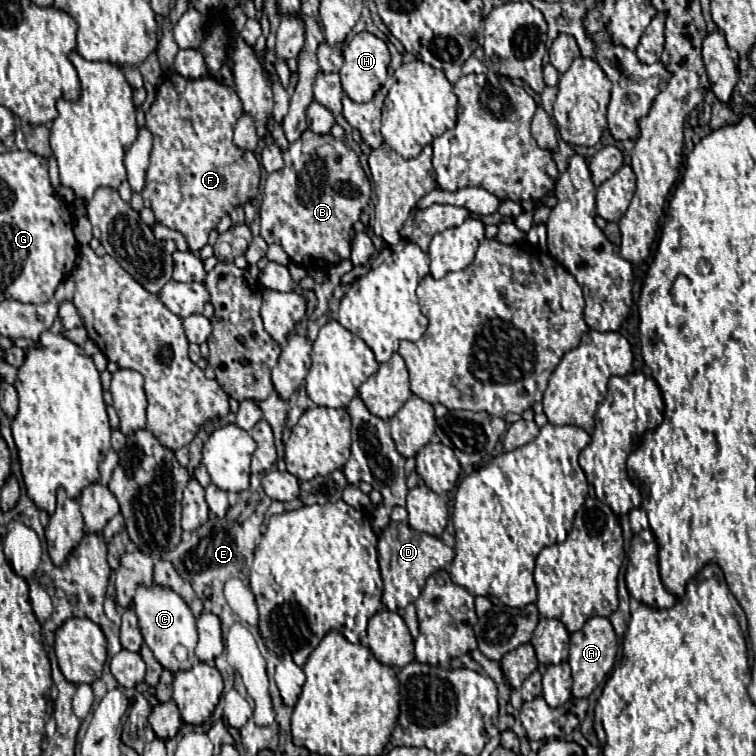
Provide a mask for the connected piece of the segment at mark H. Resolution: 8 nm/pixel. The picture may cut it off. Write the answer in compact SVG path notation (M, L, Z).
M360 32L346 46L346 62L340 70L342 88L354 102L368 102L388 77L390 52L384 40Z

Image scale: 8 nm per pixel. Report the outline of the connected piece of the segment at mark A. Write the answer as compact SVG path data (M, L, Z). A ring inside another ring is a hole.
M592 616L586 620L586 624L578 632L574 632L570 636L568 662L572 666L572 680L574 680L572 696L574 698L588 698L592 694L592 690L608 678L608 674L614 666L614 660L616 660L616 652L618 652L618 638L616 638L616 632L608 618Z

